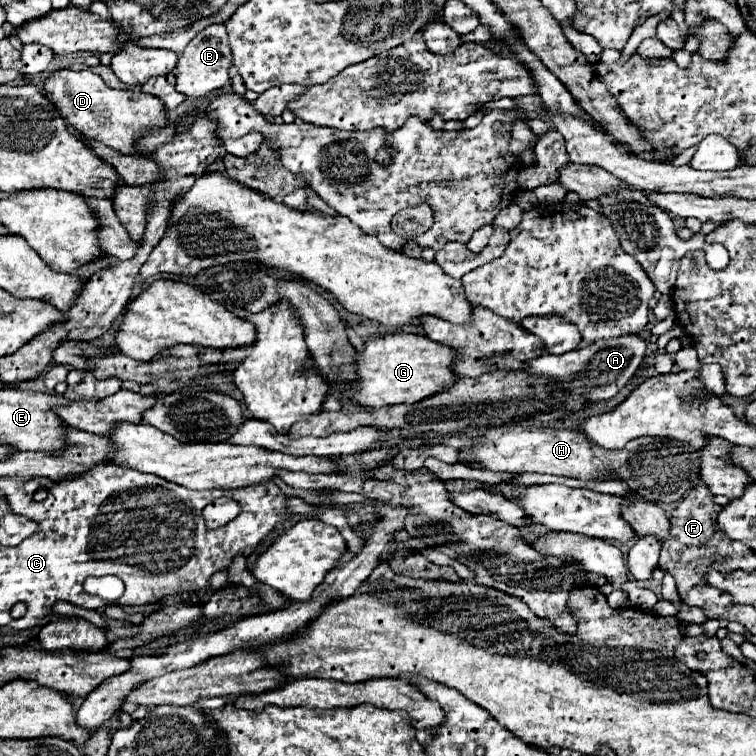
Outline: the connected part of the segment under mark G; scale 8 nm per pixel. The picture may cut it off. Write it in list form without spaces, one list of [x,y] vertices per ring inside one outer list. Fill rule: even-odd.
[[[386,334],[368,342],[364,352],[358,354],[358,384],[360,390],[354,394],[360,406],[382,408],[394,404],[414,404],[438,390],[446,390],[456,380],[452,372],[452,362],[456,360],[456,350],[438,344],[426,336],[416,334]]]

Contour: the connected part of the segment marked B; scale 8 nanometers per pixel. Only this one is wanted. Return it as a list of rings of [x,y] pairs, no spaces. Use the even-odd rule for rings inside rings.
[[[222,24],[208,26],[202,30],[182,52],[174,74],[176,74],[176,90],[188,98],[204,98],[214,90],[220,90],[230,80],[230,66],[232,66],[232,50],[228,44],[228,34]]]

